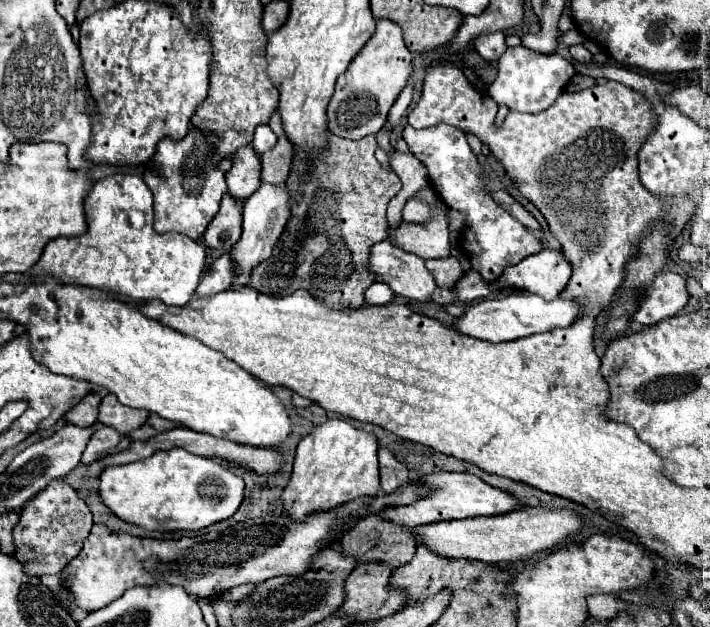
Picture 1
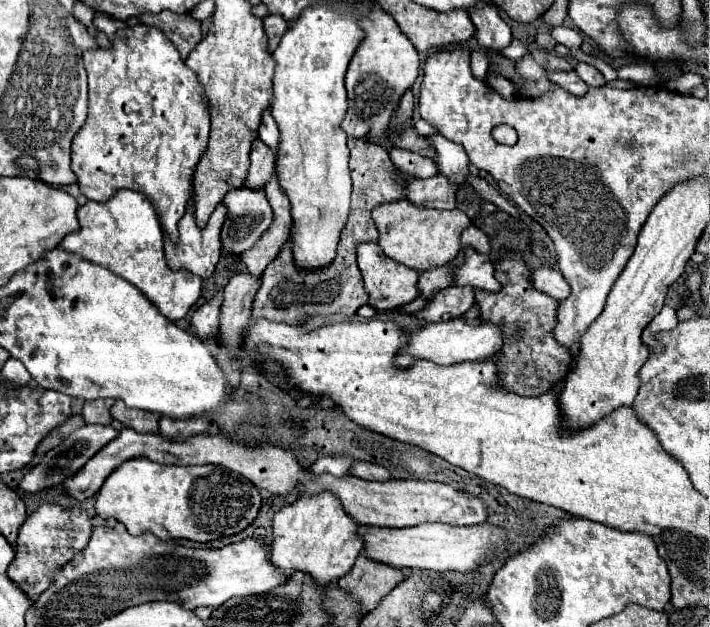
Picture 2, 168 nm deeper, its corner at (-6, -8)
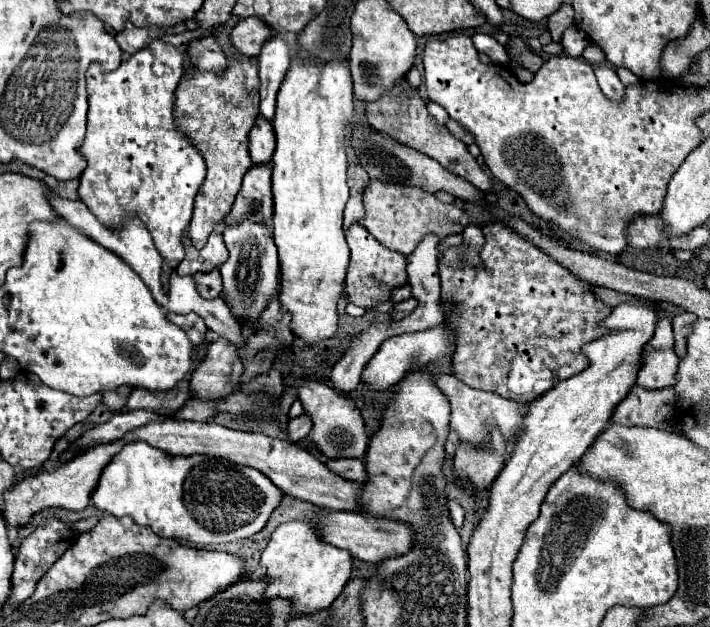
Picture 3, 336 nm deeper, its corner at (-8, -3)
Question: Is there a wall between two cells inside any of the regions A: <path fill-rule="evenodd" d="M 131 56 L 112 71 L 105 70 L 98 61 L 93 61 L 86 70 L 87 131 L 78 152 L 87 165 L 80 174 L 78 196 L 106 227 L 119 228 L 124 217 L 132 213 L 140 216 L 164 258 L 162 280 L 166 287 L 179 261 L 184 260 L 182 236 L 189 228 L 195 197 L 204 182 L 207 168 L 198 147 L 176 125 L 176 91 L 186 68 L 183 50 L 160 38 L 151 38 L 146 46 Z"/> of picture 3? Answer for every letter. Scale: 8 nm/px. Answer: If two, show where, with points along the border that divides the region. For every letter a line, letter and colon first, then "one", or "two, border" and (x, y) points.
A: one

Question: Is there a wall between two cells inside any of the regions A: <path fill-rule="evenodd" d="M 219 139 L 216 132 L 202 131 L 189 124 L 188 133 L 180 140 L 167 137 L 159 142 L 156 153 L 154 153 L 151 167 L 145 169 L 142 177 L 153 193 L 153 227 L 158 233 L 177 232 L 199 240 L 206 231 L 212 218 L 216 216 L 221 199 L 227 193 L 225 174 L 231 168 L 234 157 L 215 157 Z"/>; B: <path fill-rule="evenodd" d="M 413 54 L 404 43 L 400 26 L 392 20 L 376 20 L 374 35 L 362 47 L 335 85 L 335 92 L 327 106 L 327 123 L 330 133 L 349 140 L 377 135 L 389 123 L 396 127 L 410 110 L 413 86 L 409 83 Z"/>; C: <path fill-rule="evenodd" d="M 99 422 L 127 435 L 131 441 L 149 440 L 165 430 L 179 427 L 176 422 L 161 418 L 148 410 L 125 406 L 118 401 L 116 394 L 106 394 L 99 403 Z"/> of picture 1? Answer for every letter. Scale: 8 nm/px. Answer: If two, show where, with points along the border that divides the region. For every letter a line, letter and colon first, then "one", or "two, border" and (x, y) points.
A: one
B: two, border (408, 81), (397, 94), (387, 111), (388, 113), (385, 118), (387, 122)
C: two, border (149, 413), (146, 421), (127, 435)

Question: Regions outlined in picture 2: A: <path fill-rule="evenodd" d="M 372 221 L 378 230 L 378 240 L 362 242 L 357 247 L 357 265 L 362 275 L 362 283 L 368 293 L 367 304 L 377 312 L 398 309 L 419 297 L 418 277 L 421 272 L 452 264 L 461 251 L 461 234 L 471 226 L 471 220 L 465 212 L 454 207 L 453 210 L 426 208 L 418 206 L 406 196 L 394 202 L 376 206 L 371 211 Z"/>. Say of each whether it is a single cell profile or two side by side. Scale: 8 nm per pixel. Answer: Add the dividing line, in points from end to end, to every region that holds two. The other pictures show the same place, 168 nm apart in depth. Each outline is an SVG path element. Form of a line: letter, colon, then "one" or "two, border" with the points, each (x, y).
A: two, border (377, 242), (379, 247), (389, 257), (415, 269), (419, 273)

